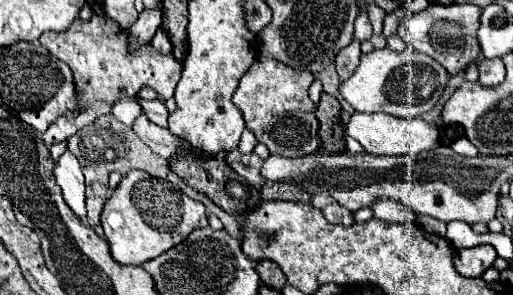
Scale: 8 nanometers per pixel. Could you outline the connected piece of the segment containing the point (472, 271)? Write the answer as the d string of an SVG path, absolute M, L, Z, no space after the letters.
M477 245L471 249L461 249L455 257L455 269L465 277L479 277L485 269L493 265L497 251L493 245Z

